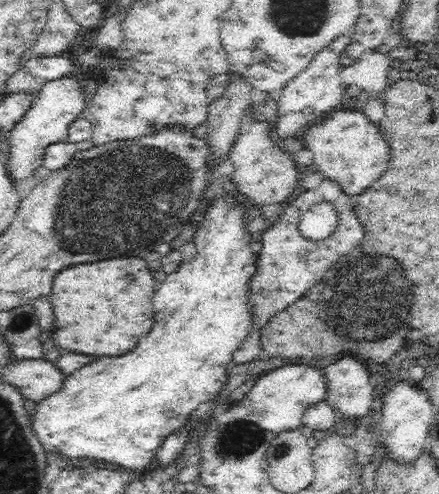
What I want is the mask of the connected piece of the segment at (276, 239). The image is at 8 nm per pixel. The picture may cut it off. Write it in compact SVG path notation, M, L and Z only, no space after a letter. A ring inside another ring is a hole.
M325 177L316 189L302 192L296 199L291 201L271 221L270 227L263 233L262 247L259 251L259 264L252 280L251 301L255 301L255 329L247 341L233 354L232 360L238 364L252 362L263 357L260 348L260 325L268 321L278 309L290 305L300 295L304 295L308 289L316 285L325 273L336 266L340 256L344 256L354 249L362 237L364 237L363 221L355 208L355 200L347 194L339 181L331 177ZM320 201L332 201L337 205L340 213L340 225L338 229L325 240L305 238L298 229L300 218L308 211L312 204Z

